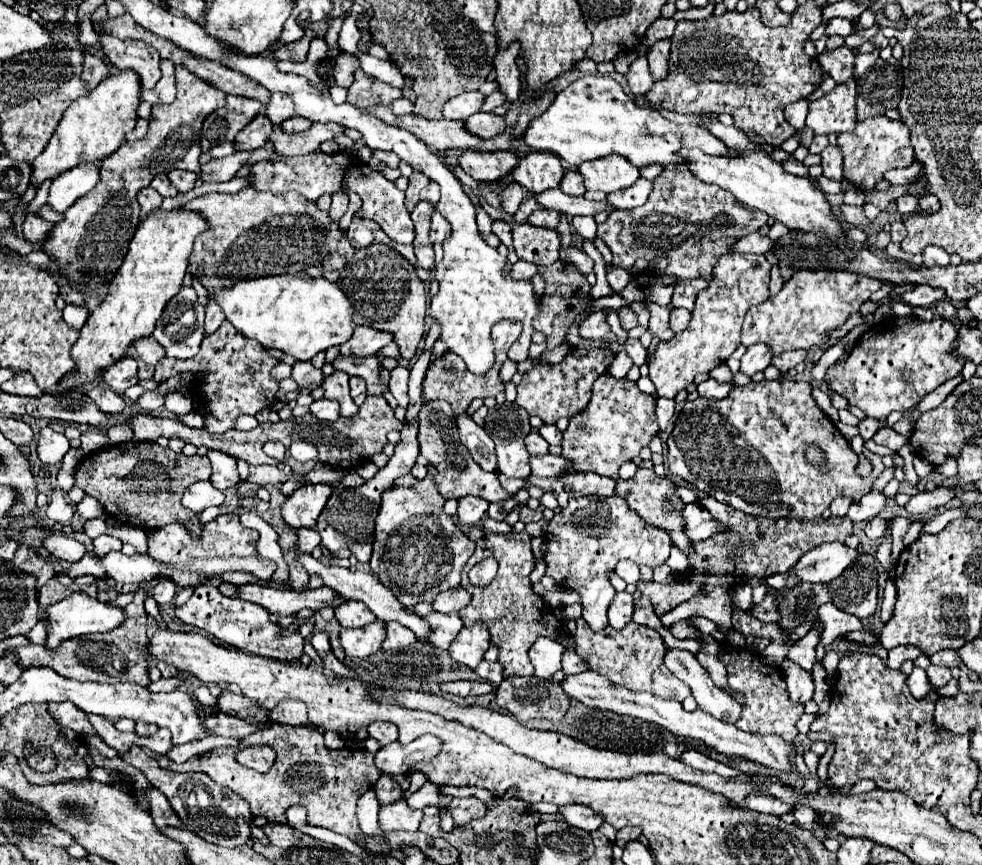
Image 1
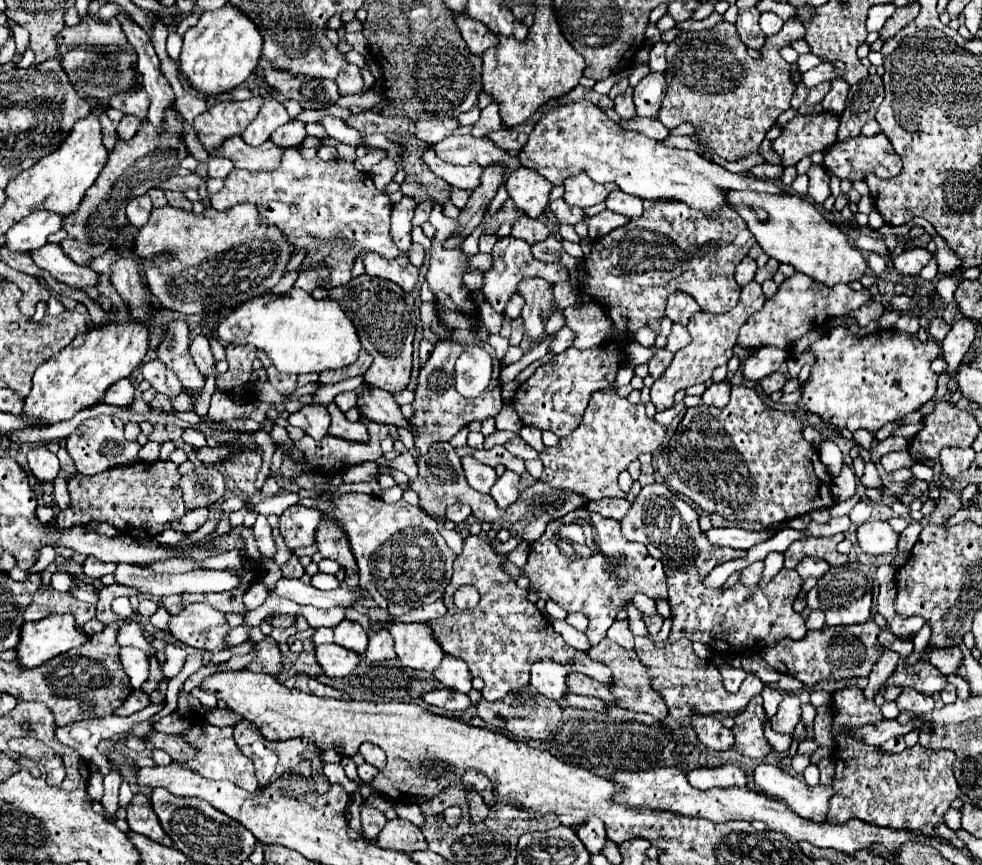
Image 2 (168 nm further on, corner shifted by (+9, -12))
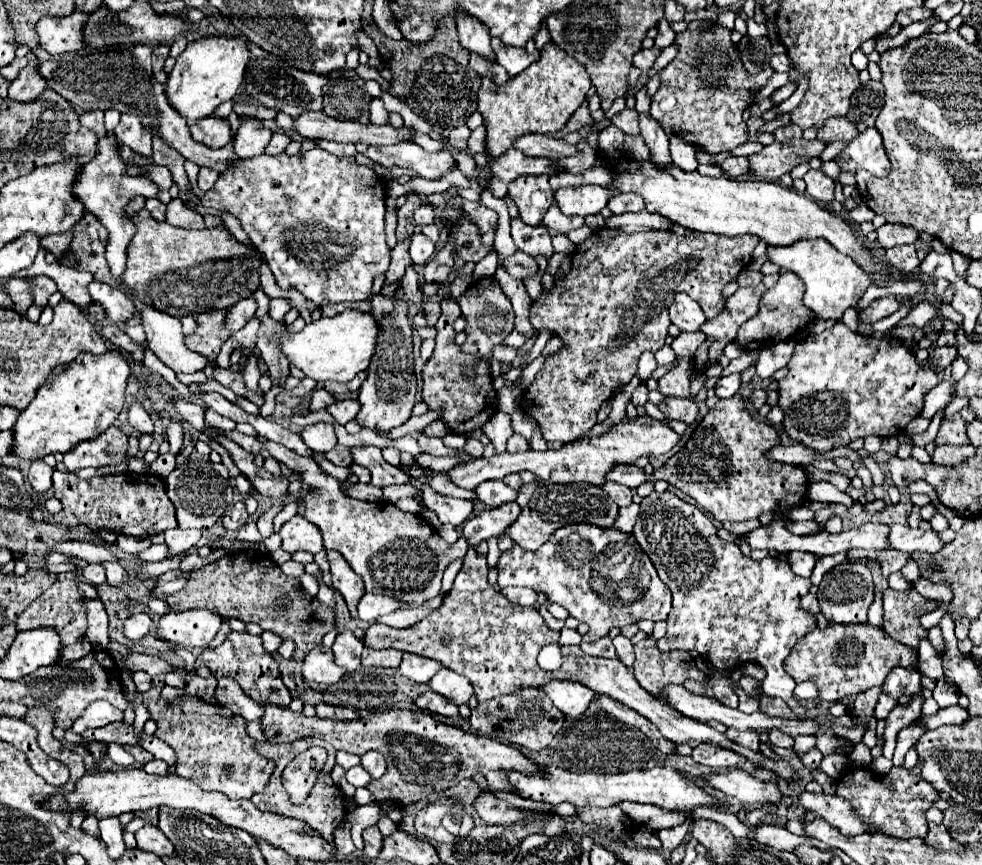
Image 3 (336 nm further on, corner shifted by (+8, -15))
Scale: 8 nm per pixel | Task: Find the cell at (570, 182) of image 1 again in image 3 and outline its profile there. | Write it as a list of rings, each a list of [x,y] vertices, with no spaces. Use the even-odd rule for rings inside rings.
[[[555,204],[549,208],[549,212],[545,214],[545,220],[543,220],[543,224],[551,232],[561,232],[561,234],[567,234],[575,228],[581,228],[583,222],[585,222],[585,218],[581,218],[581,216],[563,216],[559,212],[559,208],[555,208]]]

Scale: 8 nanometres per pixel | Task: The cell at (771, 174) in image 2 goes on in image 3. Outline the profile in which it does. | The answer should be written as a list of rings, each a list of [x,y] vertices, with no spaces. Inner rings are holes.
[[[729,156],[725,158],[723,162],[715,162],[715,166],[719,166],[723,170],[725,176],[731,176],[731,178],[737,178],[737,176],[743,176],[747,174],[747,168],[749,168],[749,162],[747,158],[737,158],[737,156]]]

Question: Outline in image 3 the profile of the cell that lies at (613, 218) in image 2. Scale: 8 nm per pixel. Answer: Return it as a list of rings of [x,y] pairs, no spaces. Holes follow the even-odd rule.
[[[647,210],[639,214],[623,214],[607,218],[607,228],[619,228],[623,232],[655,232],[655,230],[671,230],[671,222],[663,220],[659,214],[649,214]]]

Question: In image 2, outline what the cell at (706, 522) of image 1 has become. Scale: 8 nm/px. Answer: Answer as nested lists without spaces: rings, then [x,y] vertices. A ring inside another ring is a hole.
[[[774,523],[772,527],[768,527],[770,531],[762,531],[762,533],[746,531],[742,527],[728,527],[728,529],[714,529],[712,527],[712,529],[704,531],[704,535],[712,545],[726,545],[732,549],[750,549],[752,545],[770,539],[772,531],[776,531],[778,525],[782,525],[782,523]]]

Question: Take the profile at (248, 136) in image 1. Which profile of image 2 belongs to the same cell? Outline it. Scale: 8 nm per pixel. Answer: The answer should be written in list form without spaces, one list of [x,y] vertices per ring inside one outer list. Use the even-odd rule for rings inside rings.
[[[210,157],[208,159],[208,175],[210,177],[226,177],[234,169],[234,161],[228,157]]]

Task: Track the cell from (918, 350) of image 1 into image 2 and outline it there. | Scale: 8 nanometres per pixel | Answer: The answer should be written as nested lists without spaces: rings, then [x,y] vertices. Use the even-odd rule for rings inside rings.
[[[836,327],[830,333],[826,333],[822,339],[810,345],[810,351],[818,357],[812,367],[812,383],[810,377],[802,387],[802,401],[800,405],[822,417],[824,421],[836,425],[836,427],[848,427],[850,431],[856,429],[868,429],[876,433],[884,423],[898,421],[906,413],[912,413],[920,409],[926,401],[932,399],[936,391],[936,379],[938,375],[930,369],[932,359],[936,359],[942,351],[942,347],[928,339],[922,343],[916,335],[900,333],[898,329],[878,329],[864,337],[854,337],[848,327]]]

